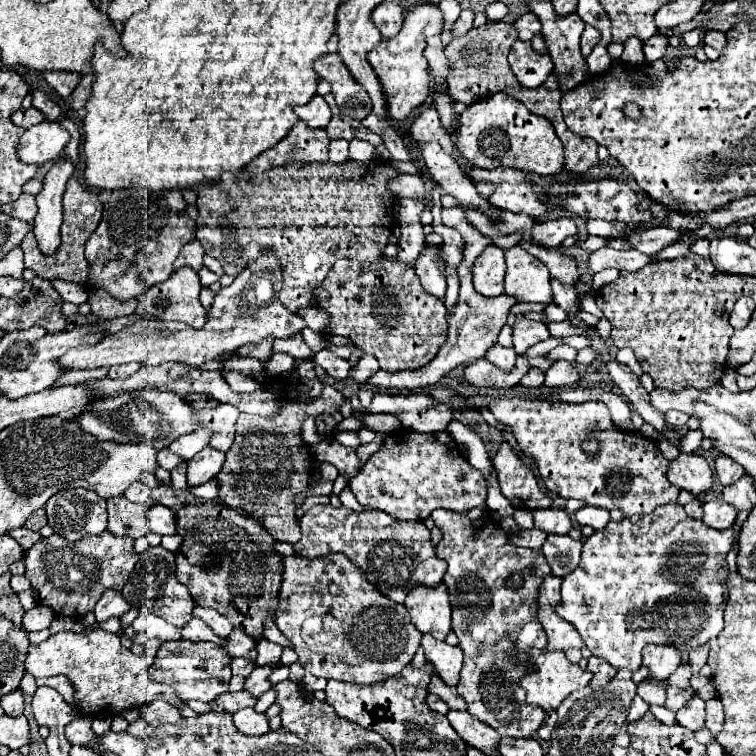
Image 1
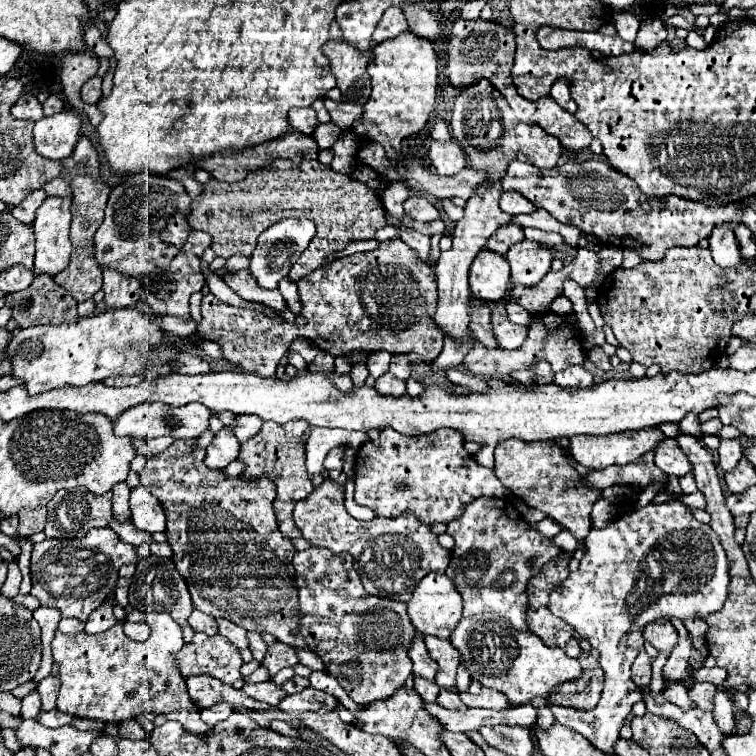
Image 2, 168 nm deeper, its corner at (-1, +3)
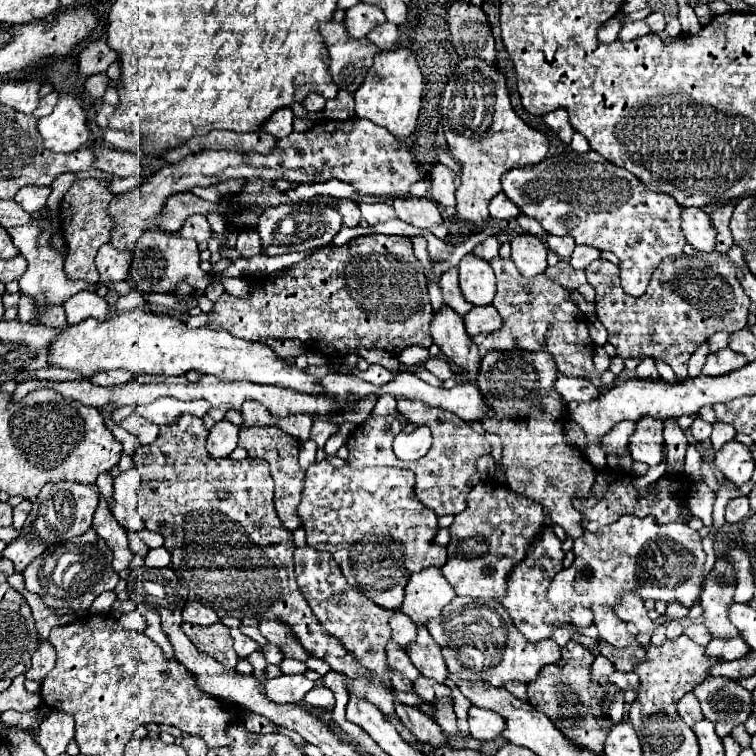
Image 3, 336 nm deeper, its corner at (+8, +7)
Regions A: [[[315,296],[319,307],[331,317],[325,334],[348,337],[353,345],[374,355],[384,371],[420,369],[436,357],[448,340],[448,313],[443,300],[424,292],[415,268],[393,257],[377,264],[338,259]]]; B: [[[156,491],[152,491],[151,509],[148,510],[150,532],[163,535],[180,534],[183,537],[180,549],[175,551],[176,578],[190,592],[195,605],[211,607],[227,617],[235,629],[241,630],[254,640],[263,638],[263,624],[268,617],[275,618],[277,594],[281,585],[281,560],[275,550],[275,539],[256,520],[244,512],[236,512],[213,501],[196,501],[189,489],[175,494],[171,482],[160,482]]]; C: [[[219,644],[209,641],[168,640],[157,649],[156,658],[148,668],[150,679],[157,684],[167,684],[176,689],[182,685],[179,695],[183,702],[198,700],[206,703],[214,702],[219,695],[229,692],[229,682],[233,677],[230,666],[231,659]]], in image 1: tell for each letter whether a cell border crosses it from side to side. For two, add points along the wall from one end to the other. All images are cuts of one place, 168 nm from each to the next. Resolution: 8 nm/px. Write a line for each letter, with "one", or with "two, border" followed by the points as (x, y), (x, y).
A: one
B: two, border (152, 501), (164, 504), (173, 511), (176, 519), (177, 533)
C: one

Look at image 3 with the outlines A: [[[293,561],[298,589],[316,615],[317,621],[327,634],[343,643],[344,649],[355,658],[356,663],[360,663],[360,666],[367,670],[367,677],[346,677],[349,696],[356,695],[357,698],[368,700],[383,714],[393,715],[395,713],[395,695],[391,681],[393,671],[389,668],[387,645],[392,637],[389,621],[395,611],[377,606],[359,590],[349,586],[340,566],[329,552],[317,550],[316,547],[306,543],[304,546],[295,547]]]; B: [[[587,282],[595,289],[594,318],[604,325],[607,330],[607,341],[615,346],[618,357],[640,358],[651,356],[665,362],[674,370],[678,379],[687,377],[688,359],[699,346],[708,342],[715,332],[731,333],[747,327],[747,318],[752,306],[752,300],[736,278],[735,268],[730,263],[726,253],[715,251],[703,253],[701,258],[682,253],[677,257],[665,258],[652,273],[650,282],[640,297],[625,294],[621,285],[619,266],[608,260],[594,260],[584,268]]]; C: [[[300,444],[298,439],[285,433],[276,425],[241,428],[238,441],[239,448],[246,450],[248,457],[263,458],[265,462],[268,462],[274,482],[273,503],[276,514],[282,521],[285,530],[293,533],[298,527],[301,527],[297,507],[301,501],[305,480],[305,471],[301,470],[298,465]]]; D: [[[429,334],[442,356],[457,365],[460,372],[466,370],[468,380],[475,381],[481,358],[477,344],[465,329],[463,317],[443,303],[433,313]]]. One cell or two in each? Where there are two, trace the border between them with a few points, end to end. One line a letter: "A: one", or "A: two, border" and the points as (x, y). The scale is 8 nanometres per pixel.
A: one
B: one
C: one
D: one

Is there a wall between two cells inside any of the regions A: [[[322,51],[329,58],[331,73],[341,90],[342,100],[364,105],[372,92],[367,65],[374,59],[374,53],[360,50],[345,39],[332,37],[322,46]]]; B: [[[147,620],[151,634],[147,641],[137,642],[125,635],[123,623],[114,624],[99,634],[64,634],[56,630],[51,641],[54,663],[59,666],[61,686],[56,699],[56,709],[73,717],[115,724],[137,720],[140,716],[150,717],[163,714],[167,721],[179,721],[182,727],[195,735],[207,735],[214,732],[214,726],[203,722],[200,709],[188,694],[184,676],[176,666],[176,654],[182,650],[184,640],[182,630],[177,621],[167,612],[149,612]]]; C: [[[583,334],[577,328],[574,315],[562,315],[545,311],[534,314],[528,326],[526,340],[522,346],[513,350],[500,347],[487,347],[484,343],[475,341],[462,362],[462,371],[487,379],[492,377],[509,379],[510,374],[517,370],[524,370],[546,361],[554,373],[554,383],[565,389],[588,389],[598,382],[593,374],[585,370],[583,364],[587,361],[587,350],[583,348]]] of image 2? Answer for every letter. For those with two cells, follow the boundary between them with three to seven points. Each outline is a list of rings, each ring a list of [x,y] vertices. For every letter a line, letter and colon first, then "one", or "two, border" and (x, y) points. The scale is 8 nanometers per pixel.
A: one
B: one
C: two, border (582, 366), (573, 364), (554, 373)

